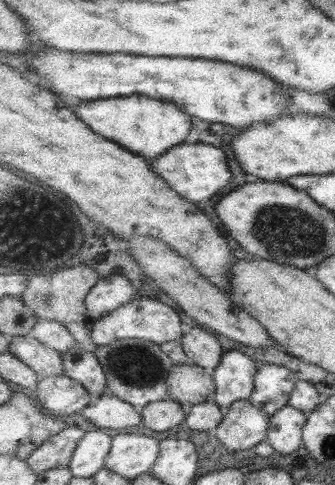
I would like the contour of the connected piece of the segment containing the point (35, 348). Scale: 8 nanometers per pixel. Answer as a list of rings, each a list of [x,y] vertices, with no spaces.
[[[15,336],[10,338],[8,352],[26,362],[41,378],[54,374],[66,374],[62,353],[33,336]]]

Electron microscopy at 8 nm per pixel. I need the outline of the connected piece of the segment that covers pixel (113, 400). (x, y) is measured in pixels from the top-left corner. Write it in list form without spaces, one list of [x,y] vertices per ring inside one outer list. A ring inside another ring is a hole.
[[[111,392],[96,397],[80,414],[98,428],[112,433],[141,424],[141,413]]]

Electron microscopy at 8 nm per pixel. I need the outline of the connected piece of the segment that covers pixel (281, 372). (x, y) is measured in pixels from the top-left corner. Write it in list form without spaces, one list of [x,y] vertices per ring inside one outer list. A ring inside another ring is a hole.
[[[266,363],[258,369],[250,401],[273,415],[290,404],[290,396],[297,385],[297,378],[298,374],[285,366]]]

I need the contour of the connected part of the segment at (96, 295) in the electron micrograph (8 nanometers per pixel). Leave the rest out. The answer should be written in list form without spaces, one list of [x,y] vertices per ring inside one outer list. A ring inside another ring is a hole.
[[[110,275],[100,279],[87,295],[86,305],[90,316],[96,320],[114,310],[122,308],[138,297],[138,290],[131,279],[121,275]]]

